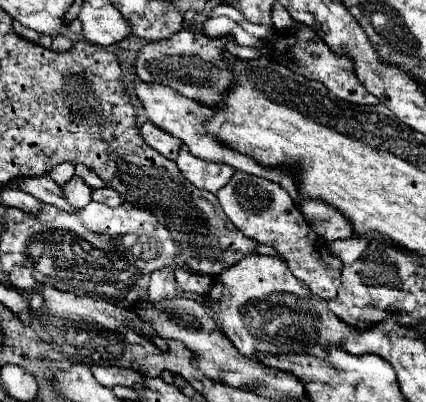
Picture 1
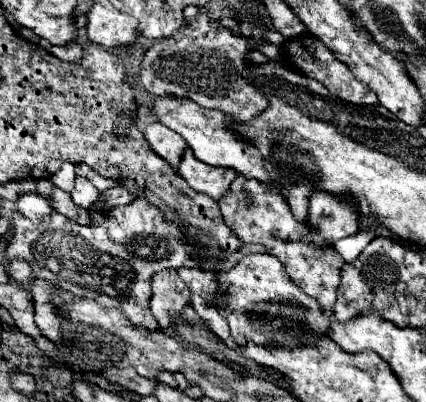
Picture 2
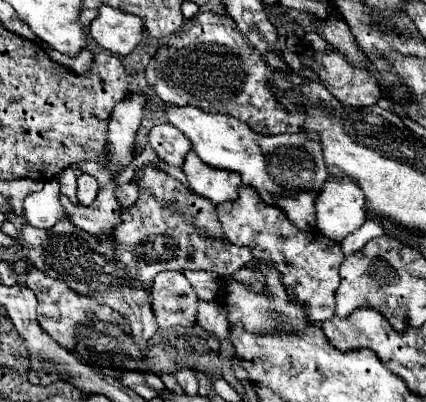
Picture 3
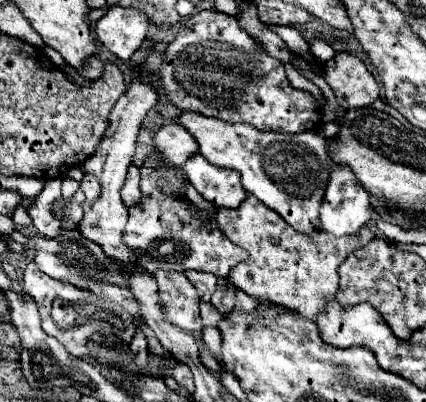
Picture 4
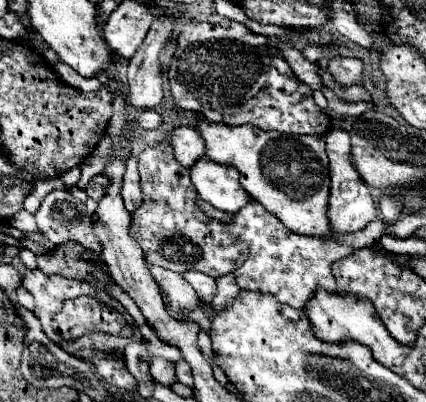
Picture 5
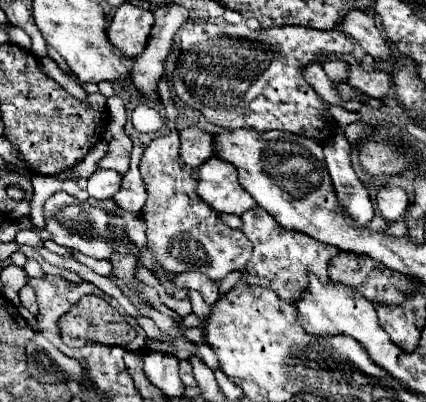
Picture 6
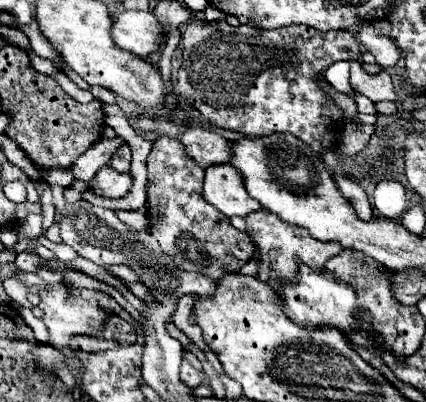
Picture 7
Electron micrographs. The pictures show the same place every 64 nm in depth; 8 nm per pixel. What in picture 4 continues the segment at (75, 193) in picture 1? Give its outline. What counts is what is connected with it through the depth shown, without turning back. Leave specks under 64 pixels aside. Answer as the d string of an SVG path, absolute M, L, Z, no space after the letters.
M84 174L82 182L80 182L80 190L84 192L86 202L94 202L98 198L98 194L100 194L100 182L96 180L96 176Z

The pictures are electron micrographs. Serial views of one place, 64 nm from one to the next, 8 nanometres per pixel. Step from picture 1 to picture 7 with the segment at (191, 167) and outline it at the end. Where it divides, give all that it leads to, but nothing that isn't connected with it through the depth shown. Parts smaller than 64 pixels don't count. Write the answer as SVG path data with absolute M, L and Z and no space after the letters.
M214 164L204 172L202 196L224 216L246 216L260 210L260 204L244 192L244 180L240 180L240 172L232 164Z

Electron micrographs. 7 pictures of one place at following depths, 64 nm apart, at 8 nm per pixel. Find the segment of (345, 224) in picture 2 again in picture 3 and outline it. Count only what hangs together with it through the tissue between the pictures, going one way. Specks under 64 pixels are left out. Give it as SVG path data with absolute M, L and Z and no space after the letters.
M324 182L316 198L316 230L326 238L340 242L366 220L364 194L354 184Z

